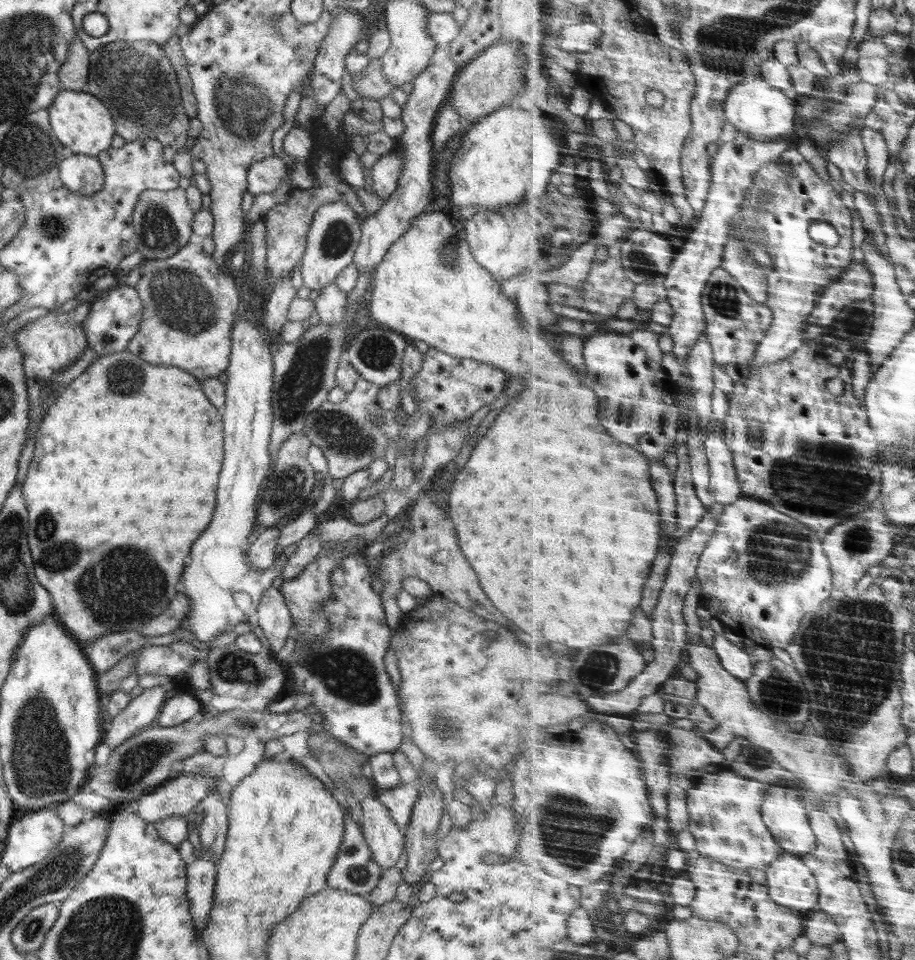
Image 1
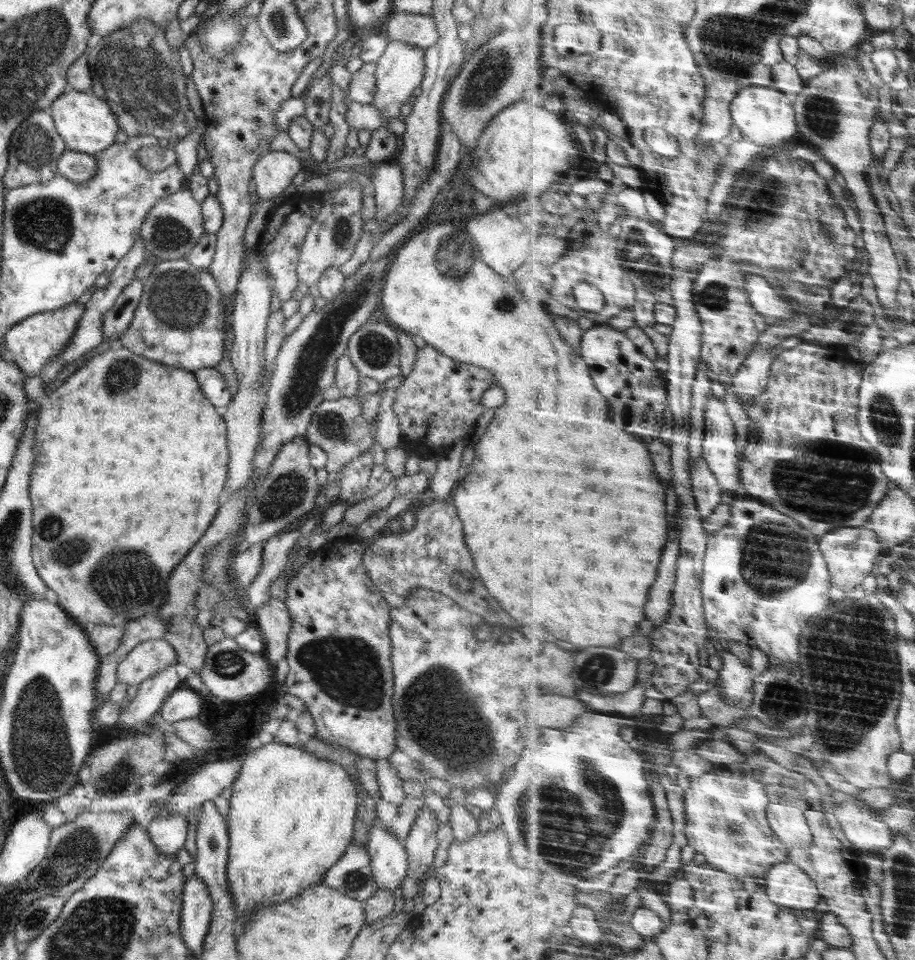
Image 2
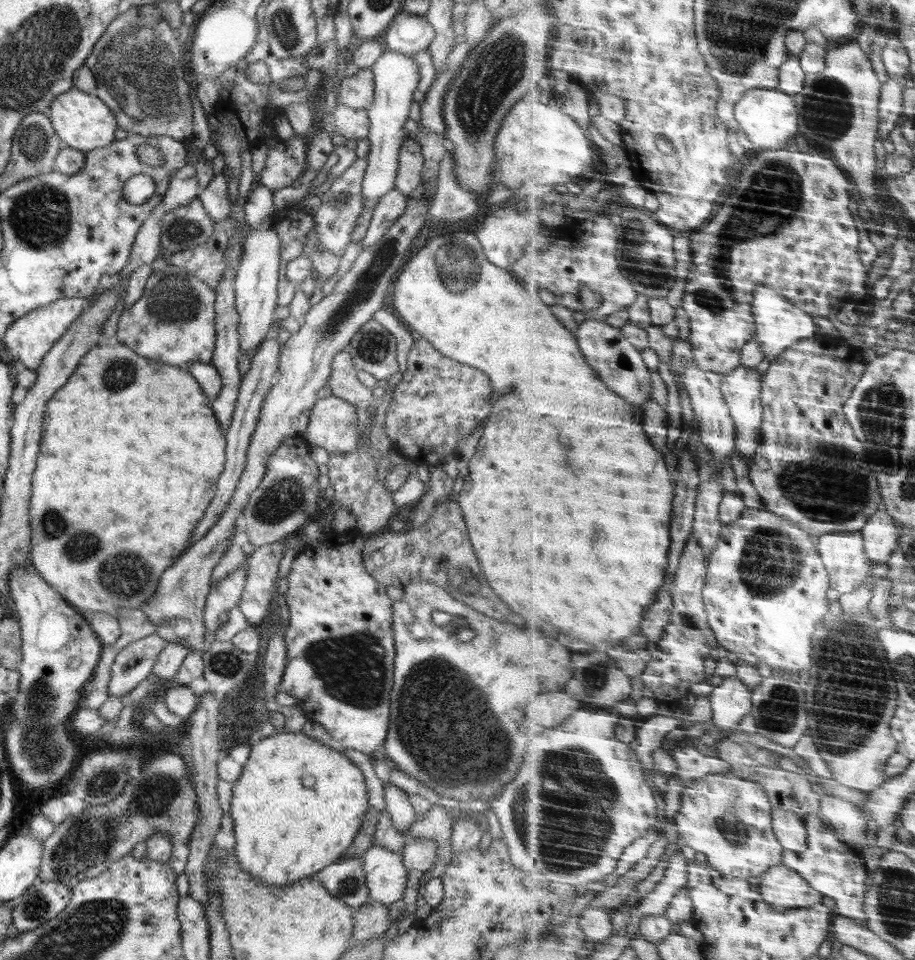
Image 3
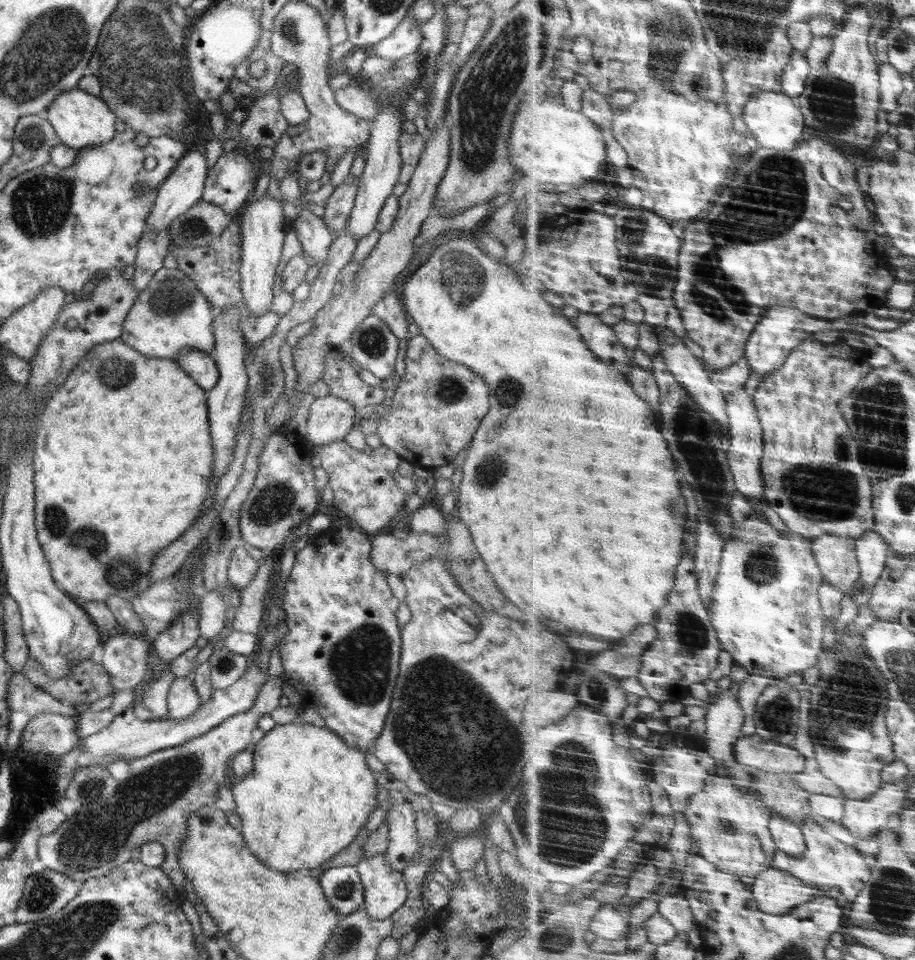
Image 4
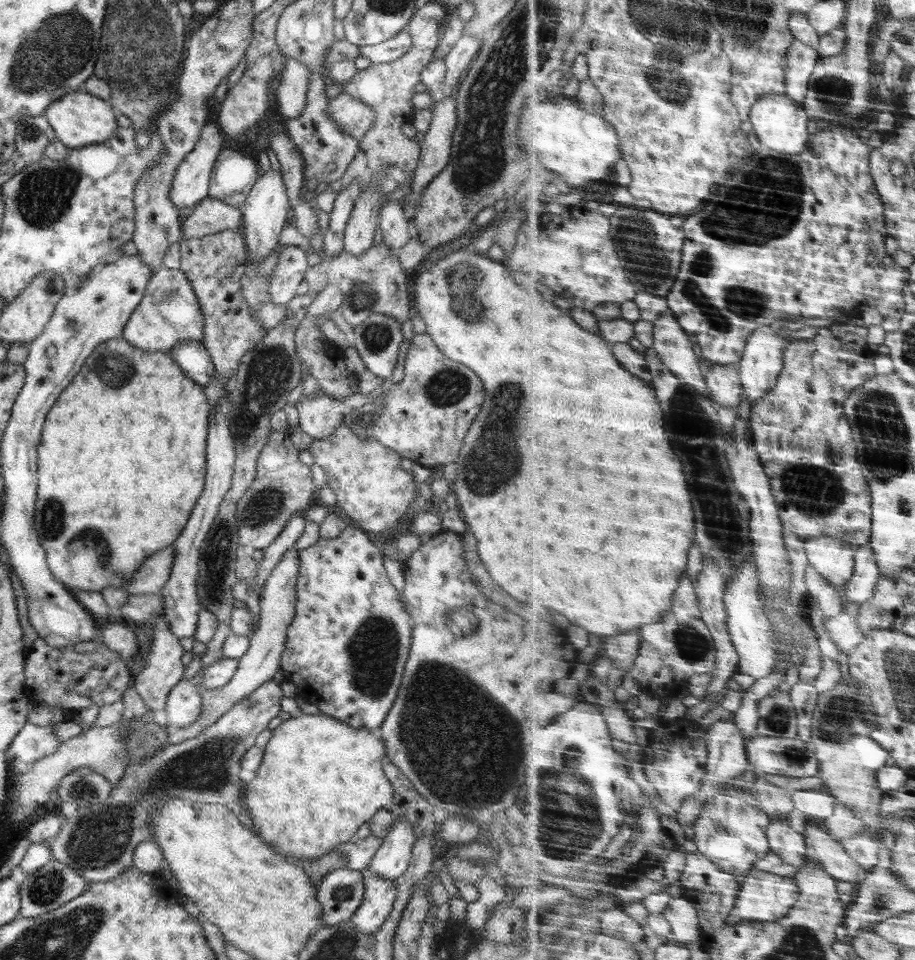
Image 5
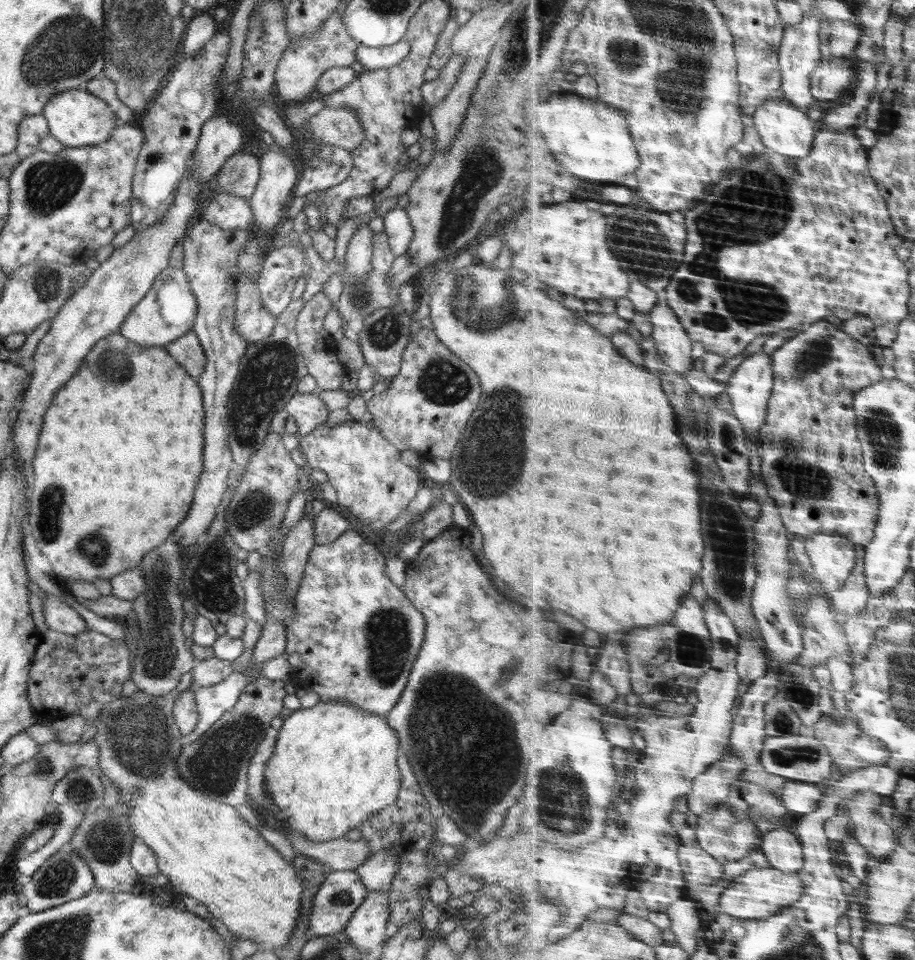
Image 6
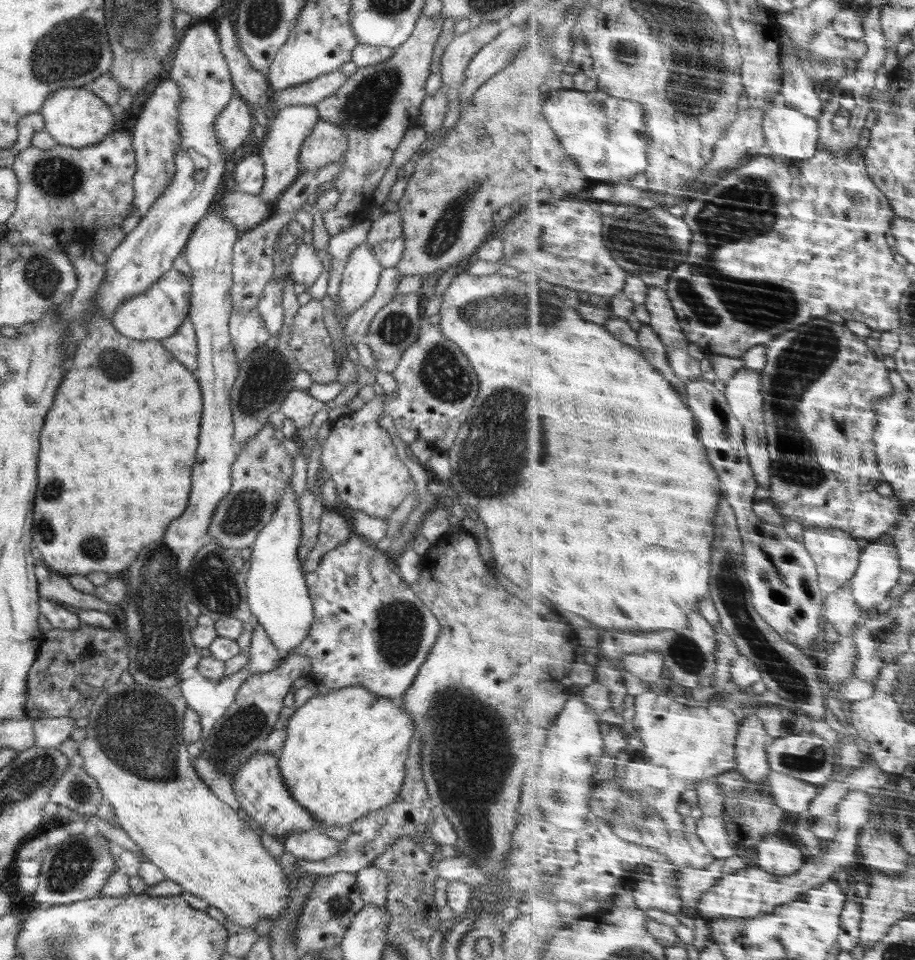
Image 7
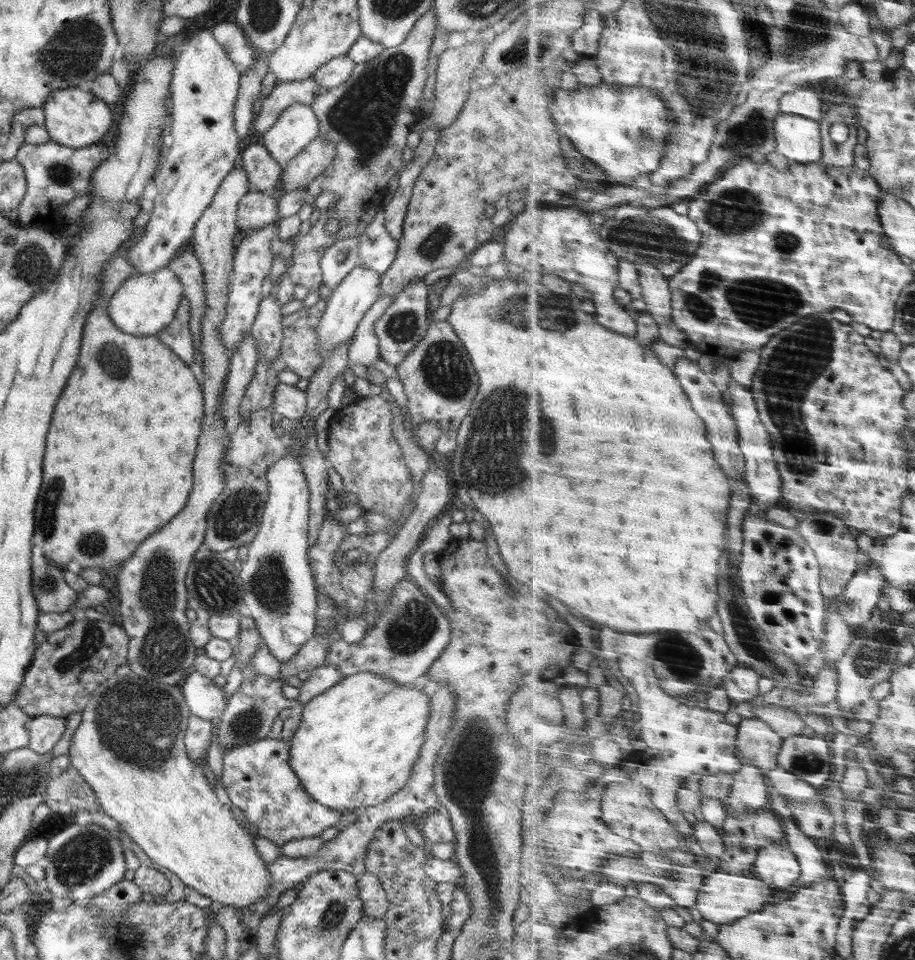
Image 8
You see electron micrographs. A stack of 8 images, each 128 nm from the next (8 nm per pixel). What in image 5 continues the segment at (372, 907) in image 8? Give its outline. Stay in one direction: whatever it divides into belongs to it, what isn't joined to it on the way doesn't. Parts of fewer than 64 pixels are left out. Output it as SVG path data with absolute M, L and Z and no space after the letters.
M398 819L388 829L382 844L368 864L368 870L395 881L408 871L414 843L415 834L411 824L406 819Z

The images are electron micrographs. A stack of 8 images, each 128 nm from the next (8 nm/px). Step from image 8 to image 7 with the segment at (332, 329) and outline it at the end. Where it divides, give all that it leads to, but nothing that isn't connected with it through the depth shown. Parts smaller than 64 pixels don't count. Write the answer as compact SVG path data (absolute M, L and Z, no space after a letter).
M367 244L356 246L352 250L352 254L348 256L344 272L342 273L341 283L339 286L340 307L336 305L336 317L340 323L342 316L349 316L361 306L377 291L379 276L381 275L383 266L378 262L378 259L372 254L372 250Z

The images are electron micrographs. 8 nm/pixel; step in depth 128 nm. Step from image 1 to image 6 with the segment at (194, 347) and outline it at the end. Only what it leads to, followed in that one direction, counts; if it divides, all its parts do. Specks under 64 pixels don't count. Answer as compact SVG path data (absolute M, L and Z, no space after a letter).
M166 267L154 280L152 288L126 316L119 333L141 347L165 347L166 344L184 336L194 326L197 302L189 280L181 268Z

